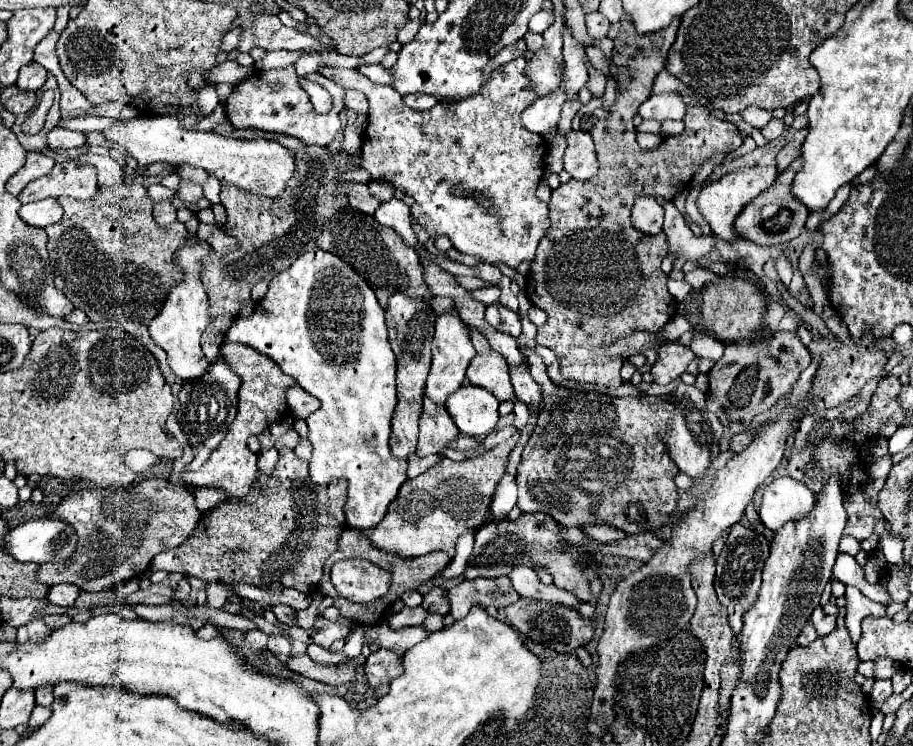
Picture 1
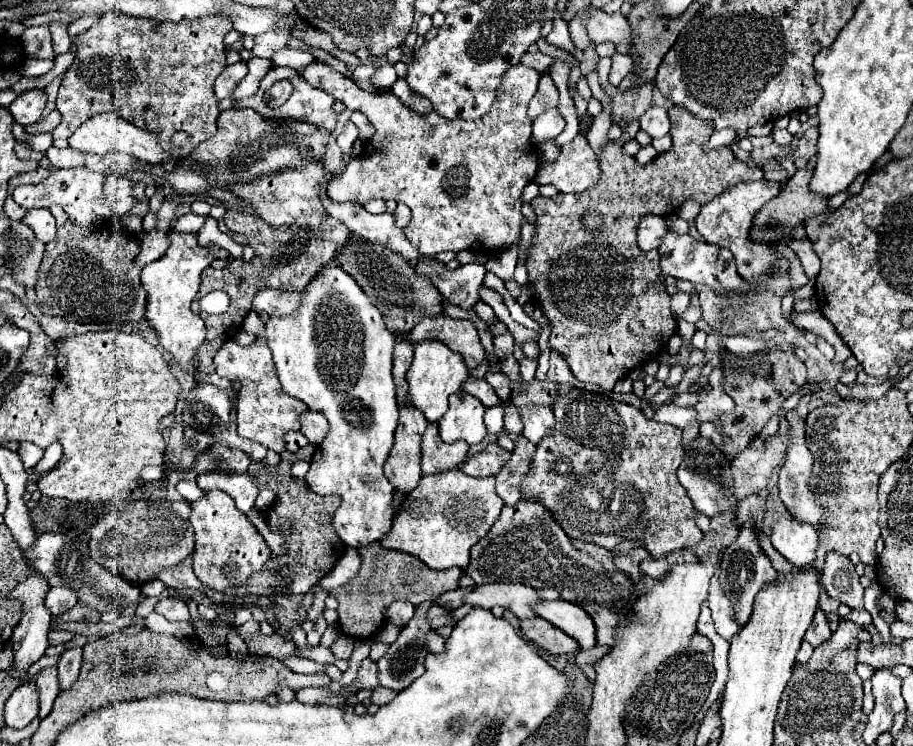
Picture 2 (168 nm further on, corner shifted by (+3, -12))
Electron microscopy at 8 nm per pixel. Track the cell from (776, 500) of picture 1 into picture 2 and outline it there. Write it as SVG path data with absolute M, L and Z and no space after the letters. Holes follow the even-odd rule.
M794 517L778 519L772 527L772 545L792 567L800 569L814 563L818 535L812 525L800 523Z

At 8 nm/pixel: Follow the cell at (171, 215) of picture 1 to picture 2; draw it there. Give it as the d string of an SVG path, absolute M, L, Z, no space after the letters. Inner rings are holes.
M150 231L150 233L146 233L146 239L140 245L140 253L134 261L136 261L136 265L144 267L144 265L156 261L156 257L162 257L166 253L166 249L168 249L168 235Z

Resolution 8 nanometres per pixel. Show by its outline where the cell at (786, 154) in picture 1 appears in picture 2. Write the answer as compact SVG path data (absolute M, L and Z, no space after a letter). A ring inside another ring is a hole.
M810 127L798 141L798 149L794 153L794 161L796 161L796 167L804 167L810 157L816 155L816 143L818 143L818 127Z

